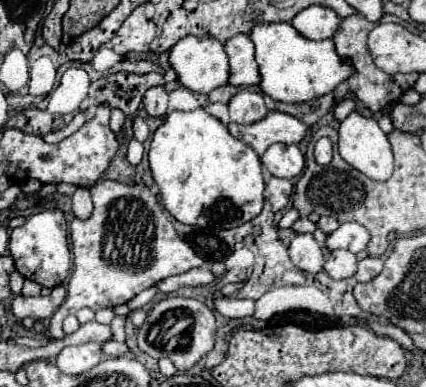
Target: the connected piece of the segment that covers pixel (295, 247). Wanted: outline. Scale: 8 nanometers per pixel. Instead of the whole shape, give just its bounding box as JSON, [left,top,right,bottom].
[290,233,324,273]

